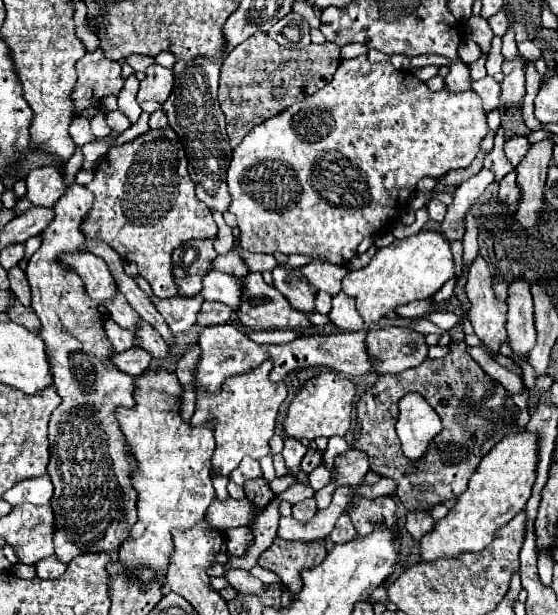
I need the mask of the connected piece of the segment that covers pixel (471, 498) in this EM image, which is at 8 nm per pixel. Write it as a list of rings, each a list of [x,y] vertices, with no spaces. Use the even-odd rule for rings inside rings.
[[[524,430],[522,434],[504,436],[480,462],[468,482],[468,490],[458,496],[456,506],[444,520],[434,524],[434,530],[422,538],[422,560],[434,562],[442,556],[456,558],[462,552],[480,552],[490,542],[500,526],[510,522],[528,502],[536,480],[538,434]]]

